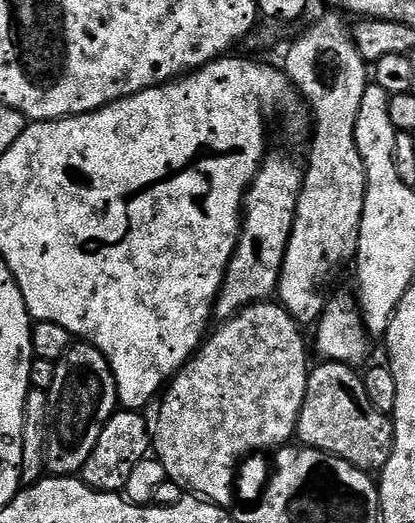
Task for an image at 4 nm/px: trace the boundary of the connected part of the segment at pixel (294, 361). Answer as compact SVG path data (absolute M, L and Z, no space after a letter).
M260 303L258 305L249 305L247 308L236 313L234 317L224 320L223 325L215 334L208 336L203 344L199 346L194 357L175 374L173 380L166 386L162 394L159 405L159 430L156 428L153 433L153 453L159 456L159 465L164 469L166 480L172 481L186 491L202 500L210 501L212 505L230 506L231 489L237 485L237 470L240 468L239 457L246 453L250 455L258 454L260 451L271 451L276 447L283 447L288 444L290 437L294 438L299 424L299 412L305 399L307 390L307 374L309 364L307 365L307 345L303 342L301 326L299 322L293 320L288 315L287 310L282 304Z

